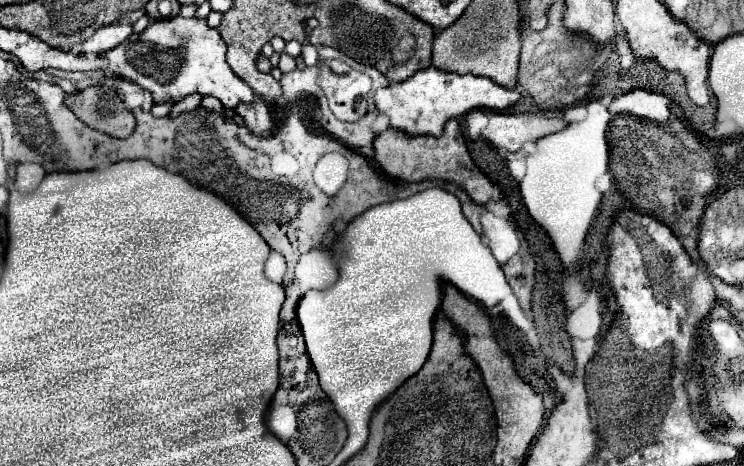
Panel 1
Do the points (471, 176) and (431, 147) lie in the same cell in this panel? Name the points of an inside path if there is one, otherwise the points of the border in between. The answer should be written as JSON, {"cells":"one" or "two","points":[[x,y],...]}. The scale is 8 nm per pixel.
{"cells":"one","points":[[443,175]]}

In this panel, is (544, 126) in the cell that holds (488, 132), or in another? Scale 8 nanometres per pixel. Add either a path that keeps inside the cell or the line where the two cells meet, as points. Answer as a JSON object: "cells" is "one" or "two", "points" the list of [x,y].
{"cells":"one","points":[[516,135]]}

